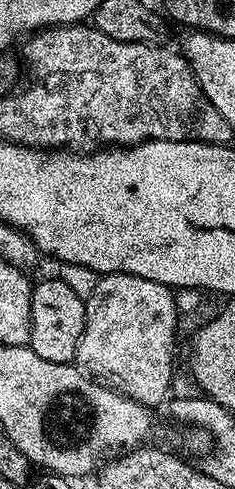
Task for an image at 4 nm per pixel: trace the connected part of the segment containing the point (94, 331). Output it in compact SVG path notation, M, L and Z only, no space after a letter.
M103 274L85 303L86 327L80 336L77 365L141 406L162 406L176 375L174 341L180 311L175 291L140 276Z

